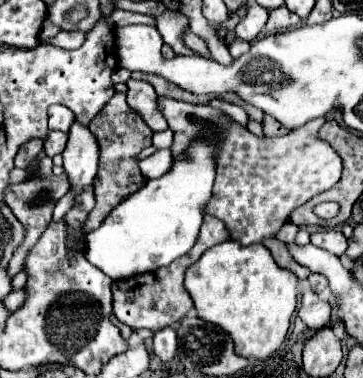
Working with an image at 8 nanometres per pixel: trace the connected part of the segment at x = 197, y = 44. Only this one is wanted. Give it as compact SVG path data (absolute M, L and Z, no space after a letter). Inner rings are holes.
M189 28L186 29L186 32L184 32L184 34L182 35L182 38L185 45L189 49L200 53L205 58L210 58L210 52L204 40L196 36L193 32L189 30Z

